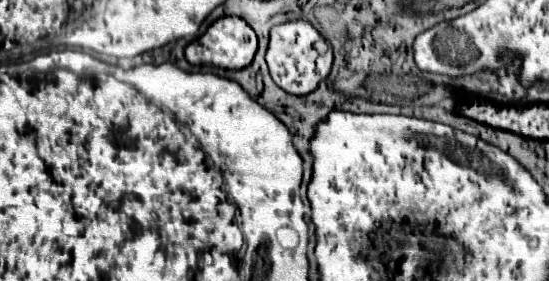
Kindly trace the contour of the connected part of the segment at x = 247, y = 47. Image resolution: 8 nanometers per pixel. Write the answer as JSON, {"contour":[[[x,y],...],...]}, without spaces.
{"contour":[[[223,16],[217,22],[213,22],[207,32],[199,38],[195,38],[187,48],[185,48],[185,58],[189,64],[199,64],[199,66],[217,66],[217,68],[227,68],[227,70],[241,70],[249,66],[255,58],[257,52],[257,36],[249,28],[249,24],[237,16]]]}

